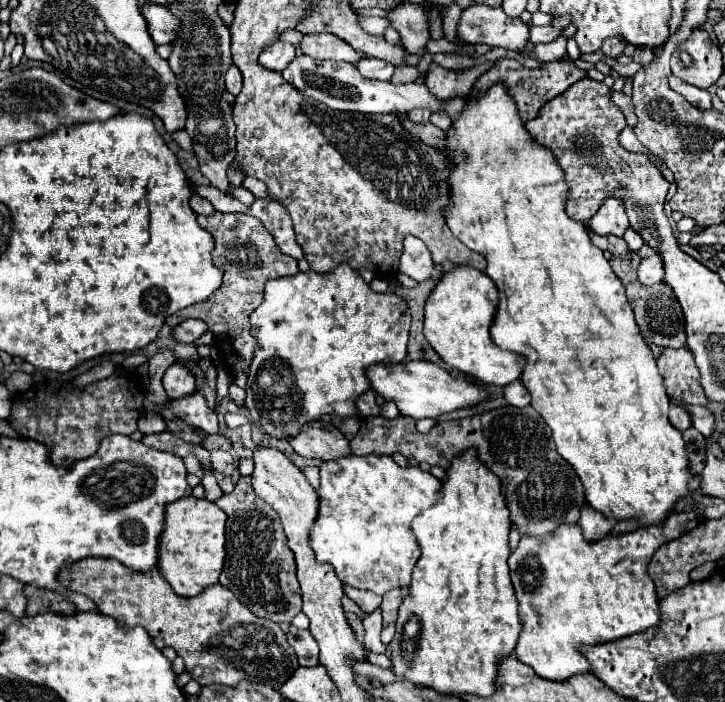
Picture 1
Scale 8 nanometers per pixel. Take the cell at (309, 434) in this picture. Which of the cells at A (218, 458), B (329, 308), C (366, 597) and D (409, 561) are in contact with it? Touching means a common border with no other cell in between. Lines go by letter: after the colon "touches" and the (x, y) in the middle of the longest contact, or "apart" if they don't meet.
A: apart
B: touches (303, 427)
C: apart
D: touches (337, 459)

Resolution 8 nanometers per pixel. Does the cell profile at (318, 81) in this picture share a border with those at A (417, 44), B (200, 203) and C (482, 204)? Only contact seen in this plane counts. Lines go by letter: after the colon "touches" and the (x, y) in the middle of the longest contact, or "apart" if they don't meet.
A: apart
B: apart
C: touches (463, 111)

